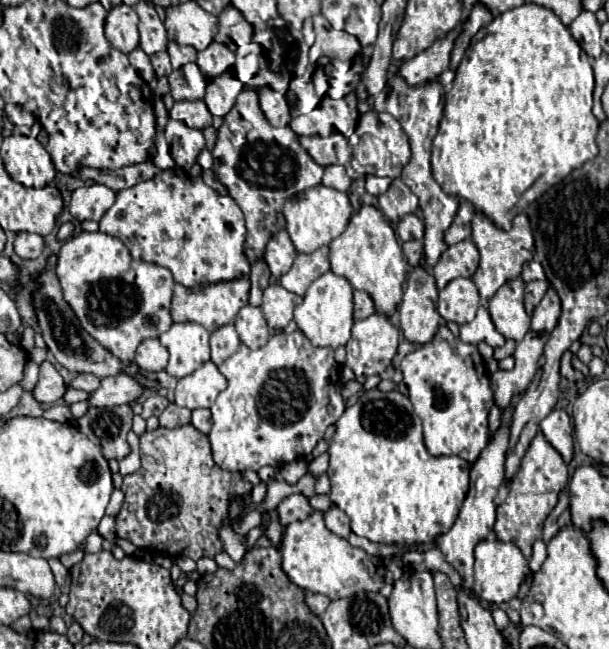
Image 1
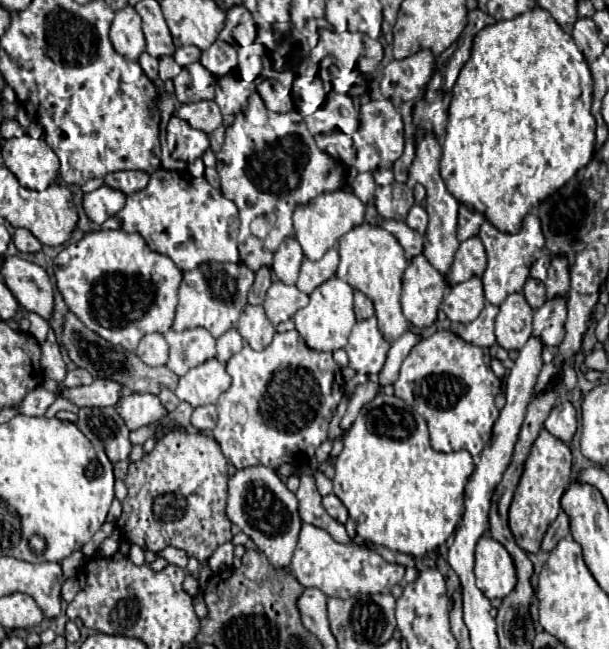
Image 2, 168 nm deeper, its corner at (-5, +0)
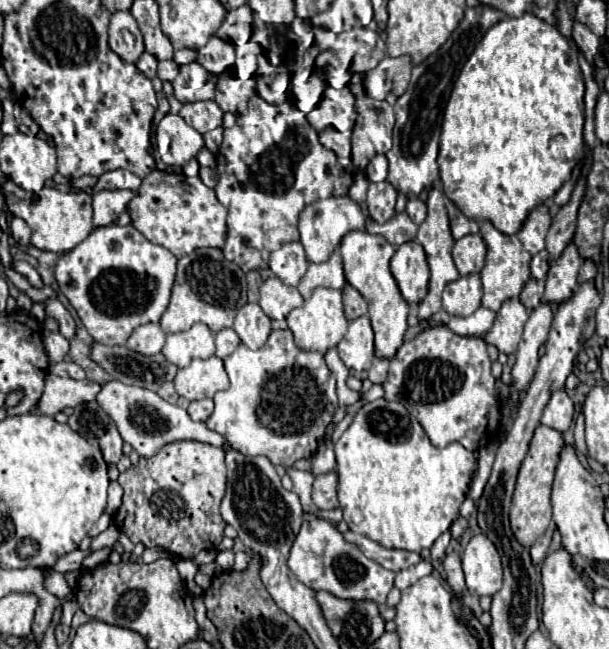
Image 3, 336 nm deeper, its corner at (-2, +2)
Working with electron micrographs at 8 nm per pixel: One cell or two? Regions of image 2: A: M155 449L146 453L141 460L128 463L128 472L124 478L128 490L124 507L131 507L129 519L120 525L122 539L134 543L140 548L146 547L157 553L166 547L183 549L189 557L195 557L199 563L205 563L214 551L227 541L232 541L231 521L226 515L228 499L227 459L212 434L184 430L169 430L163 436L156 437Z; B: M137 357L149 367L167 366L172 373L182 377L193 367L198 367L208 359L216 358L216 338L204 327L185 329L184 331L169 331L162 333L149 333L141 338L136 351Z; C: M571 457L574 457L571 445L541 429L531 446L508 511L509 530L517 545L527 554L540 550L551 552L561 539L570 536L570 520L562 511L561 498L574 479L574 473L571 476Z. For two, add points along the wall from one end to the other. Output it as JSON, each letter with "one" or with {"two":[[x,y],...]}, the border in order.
{"A":"one","B":{"two":[[164,334],[163,338],[168,348],[166,365]]},"C":{"two":[[561,510],[548,525],[541,540],[541,549]]}}

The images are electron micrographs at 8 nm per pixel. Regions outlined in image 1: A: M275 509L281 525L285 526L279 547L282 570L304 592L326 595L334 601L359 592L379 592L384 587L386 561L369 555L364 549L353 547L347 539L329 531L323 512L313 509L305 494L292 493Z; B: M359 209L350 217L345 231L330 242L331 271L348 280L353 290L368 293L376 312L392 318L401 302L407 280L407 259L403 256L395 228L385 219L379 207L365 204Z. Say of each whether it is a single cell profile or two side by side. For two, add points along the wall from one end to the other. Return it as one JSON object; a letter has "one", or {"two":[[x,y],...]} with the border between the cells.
{"A":{"two":[[315,510],[303,520],[298,519],[285,526]]},"B":"one"}

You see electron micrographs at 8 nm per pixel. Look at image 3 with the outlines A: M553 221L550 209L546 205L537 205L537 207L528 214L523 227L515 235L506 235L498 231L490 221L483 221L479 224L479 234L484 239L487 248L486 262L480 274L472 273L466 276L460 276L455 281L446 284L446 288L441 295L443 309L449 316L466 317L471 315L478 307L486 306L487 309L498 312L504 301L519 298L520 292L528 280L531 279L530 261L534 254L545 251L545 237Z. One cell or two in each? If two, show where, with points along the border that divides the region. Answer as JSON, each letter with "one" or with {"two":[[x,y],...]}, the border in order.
{"A":{"two":[[480,274],[479,277],[482,285],[481,305]]}}

